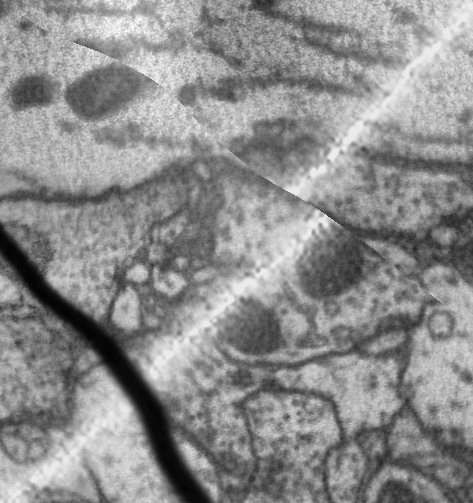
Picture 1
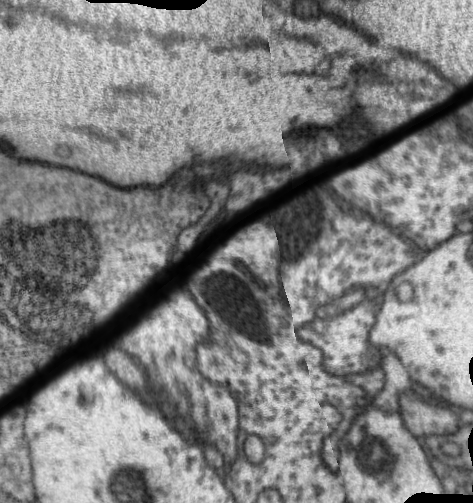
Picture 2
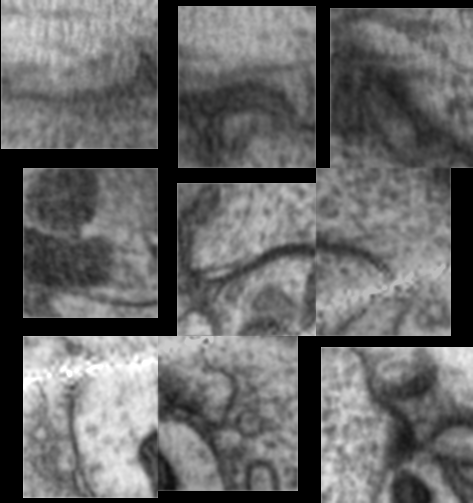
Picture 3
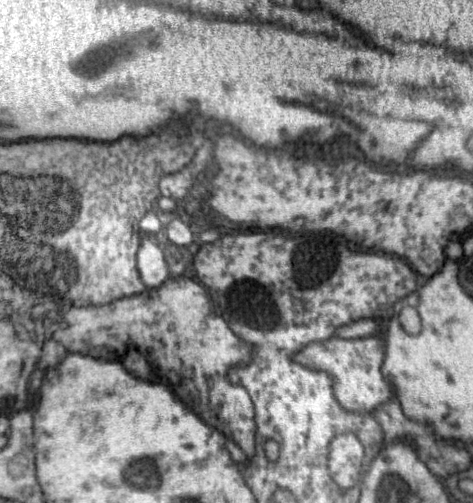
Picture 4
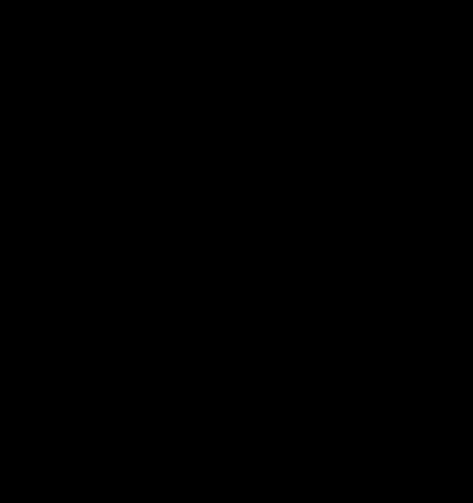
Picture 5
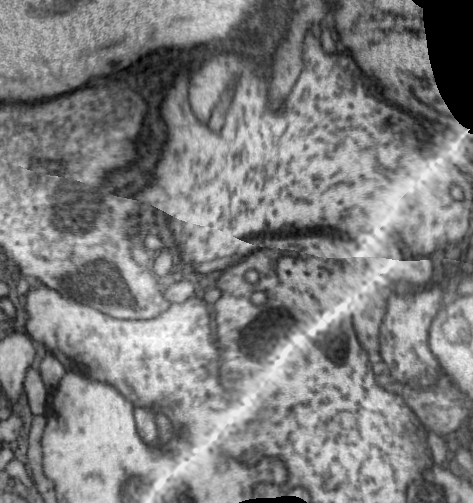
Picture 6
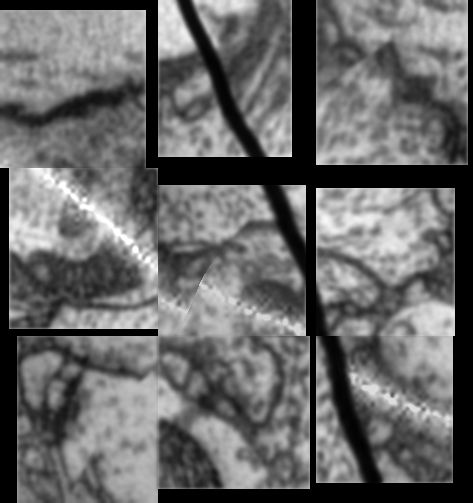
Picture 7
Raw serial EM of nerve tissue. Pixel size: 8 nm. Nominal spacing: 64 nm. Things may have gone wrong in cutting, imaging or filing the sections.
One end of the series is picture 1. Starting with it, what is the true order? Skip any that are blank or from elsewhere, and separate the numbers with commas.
1, 4, 2, 3, 7, 6

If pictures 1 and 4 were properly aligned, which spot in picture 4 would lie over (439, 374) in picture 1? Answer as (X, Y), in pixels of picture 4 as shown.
(414, 368)

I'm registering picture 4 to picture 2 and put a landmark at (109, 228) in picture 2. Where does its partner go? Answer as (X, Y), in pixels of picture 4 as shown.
(96, 173)

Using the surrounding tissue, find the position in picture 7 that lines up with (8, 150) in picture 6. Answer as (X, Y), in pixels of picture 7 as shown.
(24, 149)

